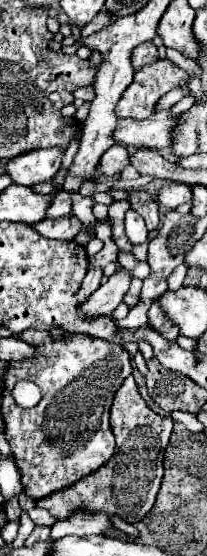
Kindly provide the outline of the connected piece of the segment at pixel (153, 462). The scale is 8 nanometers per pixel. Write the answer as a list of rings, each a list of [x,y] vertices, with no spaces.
[[[132,376],[124,380],[114,396],[114,404],[110,410],[110,424],[116,436],[116,452],[114,456],[90,476],[78,480],[70,488],[62,492],[54,492],[36,502],[36,508],[46,508],[50,516],[56,520],[68,520],[76,512],[104,512],[108,516],[124,518],[130,524],[136,524],[144,518],[154,506],[160,482],[162,482],[162,458],[172,434],[172,418],[160,416],[148,408],[144,398],[140,396],[136,382]]]

